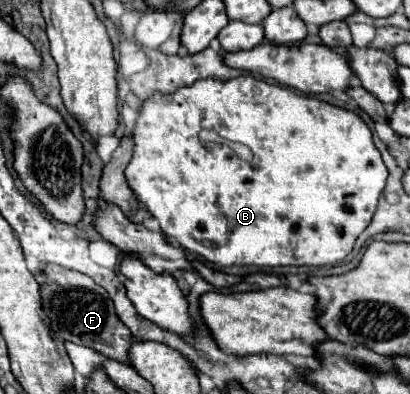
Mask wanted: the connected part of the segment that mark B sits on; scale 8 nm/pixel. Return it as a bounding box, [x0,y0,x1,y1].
[125,76,387,268]

